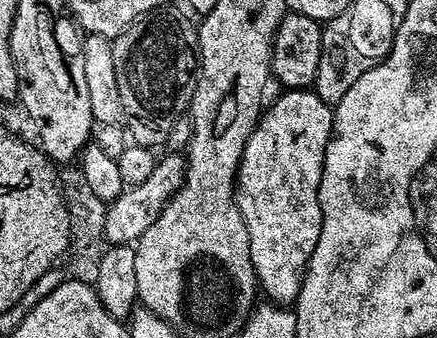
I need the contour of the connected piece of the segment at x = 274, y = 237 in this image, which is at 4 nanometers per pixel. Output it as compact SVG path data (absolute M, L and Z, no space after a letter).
M286 90L259 116L236 177L237 202L248 226L254 273L265 299L279 306L297 301L310 255L320 242L322 207L318 191L324 158L334 132L334 108L312 90Z

